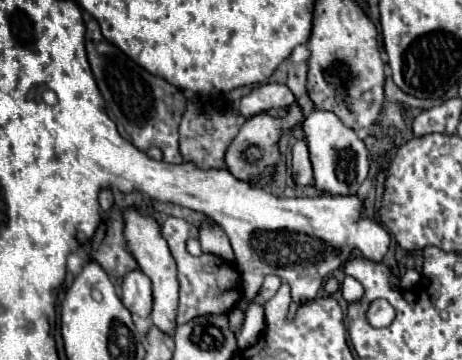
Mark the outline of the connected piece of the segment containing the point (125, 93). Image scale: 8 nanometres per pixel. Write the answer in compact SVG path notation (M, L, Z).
M89 18L85 26L87 58L97 86L105 98L109 116L115 120L119 134L141 152L147 152L147 148L157 146L163 150L165 162L181 162L183 156L179 152L179 122L187 106L187 98L183 96L183 92L179 92L163 78L149 74L141 66L137 66L129 56L125 56L115 44L107 42L95 18Z

